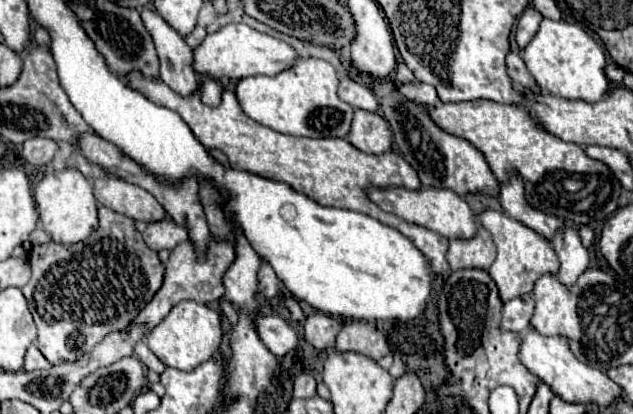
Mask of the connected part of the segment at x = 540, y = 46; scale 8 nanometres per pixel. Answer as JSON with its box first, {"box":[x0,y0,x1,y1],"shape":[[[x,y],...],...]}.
{"box":[522,20,610,102],"shape":[[[542,20],[540,30],[532,38],[532,42],[524,48],[522,54],[528,72],[536,78],[538,86],[550,94],[568,98],[568,100],[584,100],[598,102],[606,96],[610,84],[604,74],[606,56],[602,46],[580,26],[568,22]]]}

